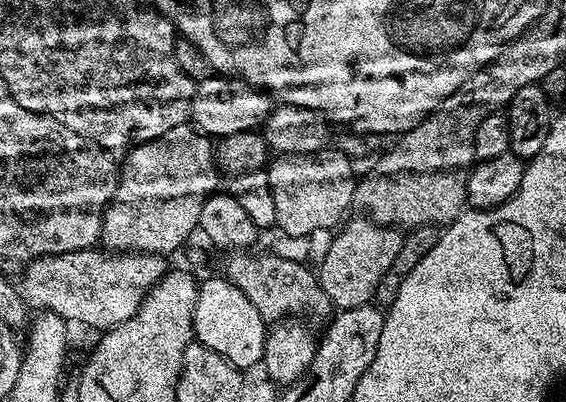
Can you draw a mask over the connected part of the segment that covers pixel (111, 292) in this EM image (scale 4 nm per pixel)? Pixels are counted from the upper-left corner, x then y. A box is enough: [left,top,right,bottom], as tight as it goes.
[19,248,166,332]

